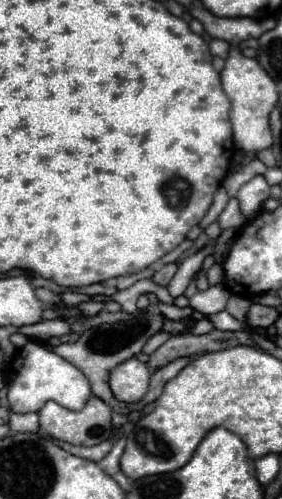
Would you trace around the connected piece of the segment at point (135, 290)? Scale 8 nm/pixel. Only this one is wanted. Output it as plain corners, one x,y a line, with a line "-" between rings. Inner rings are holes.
150,279
140,280
127,289
115,292
112,296
112,300
118,302
123,311
128,314
133,314
138,310
138,298
145,293
153,293
161,302
173,304
173,298
171,298
171,294
167,292
167,288
153,284

